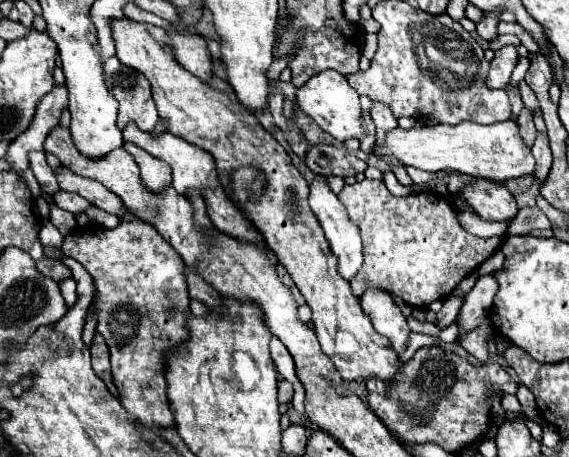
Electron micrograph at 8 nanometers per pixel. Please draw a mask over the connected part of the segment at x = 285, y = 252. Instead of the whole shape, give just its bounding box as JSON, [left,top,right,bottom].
[111,17,401,381]

